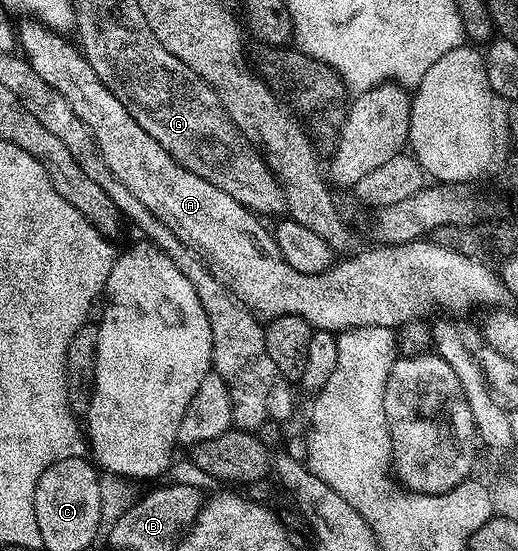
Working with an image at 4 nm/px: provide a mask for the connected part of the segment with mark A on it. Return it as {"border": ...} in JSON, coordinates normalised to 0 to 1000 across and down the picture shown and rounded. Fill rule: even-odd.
{"border":[[[46,31],[41,36],[35,42],[35,85],[44,105],[60,114],[66,132],[73,132],[73,140],[81,140],[81,147],[89,147],[97,162],[110,165],[135,191],[135,198],[170,229],[212,314],[220,314],[220,321],[228,321],[228,328],[236,328],[236,336],[243,336],[243,343],[251,343],[251,350],[259,350],[259,358],[266,358],[266,365],[274,365],[274,372],[282,372],[282,379],[290,379],[297,394],[315,401],[320,416],[328,416],[328,423],[336,423],[344,437],[371,450],[413,495],[413,503],[421,503],[421,510],[429,510],[444,525],[448,537],[496,574],[521,581],[546,572],[573,572],[608,599],[643,604],[693,593],[763,597],[784,583],[805,577],[803,521],[815,534],[828,535],[838,548],[851,550],[857,557],[911,557],[919,546],[934,550],[948,535],[967,534],[967,515],[952,492],[948,495],[934,479],[940,475],[907,463],[876,459],[869,452],[853,452],[832,437],[768,441],[726,456],[703,456],[681,470],[664,470],[658,477],[654,472],[612,499],[575,495],[575,488],[568,488],[568,481],[560,481],[541,463],[533,428],[519,414],[515,419],[502,407],[508,405],[504,392],[452,365],[444,350],[429,350],[421,336],[405,336],[405,328],[382,321],[382,314],[367,314],[367,307],[344,299],[344,292],[336,292],[336,285],[320,278],[320,270],[313,270],[313,263],[305,263],[305,256],[297,256],[297,249],[290,249],[290,241],[282,241],[282,234],[274,234],[274,227],[259,220],[259,212],[251,212],[243,191],[236,191],[236,183],[228,183],[228,176],[220,176],[220,169],[205,162],[205,154],[197,154],[189,132],[174,125],[174,111],[162,107],[162,94],[137,69],[131,73],[118,58],[102,56],[68,31]]]}

